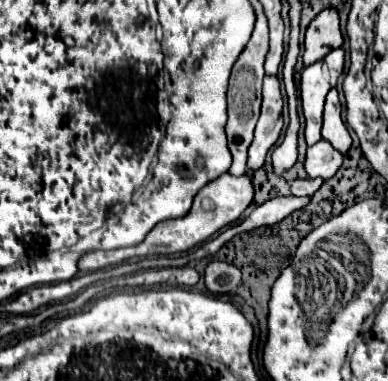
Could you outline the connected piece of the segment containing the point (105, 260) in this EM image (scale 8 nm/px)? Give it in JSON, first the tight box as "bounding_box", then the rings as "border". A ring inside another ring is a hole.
{"bounding_box":[78,173,254,273],"border":[[[230,173],[220,175],[218,179],[210,181],[204,189],[200,189],[200,193],[194,197],[192,209],[188,211],[186,217],[180,219],[170,219],[170,221],[162,221],[158,223],[142,243],[132,245],[132,247],[124,247],[124,249],[114,249],[114,251],[90,251],[84,255],[84,259],[80,259],[78,263],[78,271],[80,273],[88,273],[88,271],[96,271],[96,269],[104,269],[110,265],[118,265],[126,259],[132,257],[150,257],[150,255],[170,255],[170,253],[180,253],[180,251],[188,251],[200,243],[204,243],[208,237],[212,237],[214,233],[218,233],[222,227],[234,223],[242,211],[252,203],[254,199],[254,187],[248,175],[242,177],[232,177]]]}

